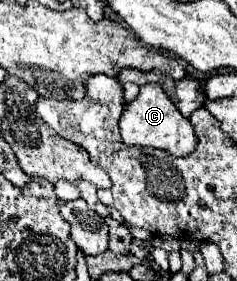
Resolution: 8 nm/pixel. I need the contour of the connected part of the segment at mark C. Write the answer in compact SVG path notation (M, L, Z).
M148 83L140 87L138 97L128 103L122 119L120 119L120 135L126 145L144 145L144 147L160 147L176 157L188 155L194 151L198 137L188 117L184 117L168 93L158 83Z

